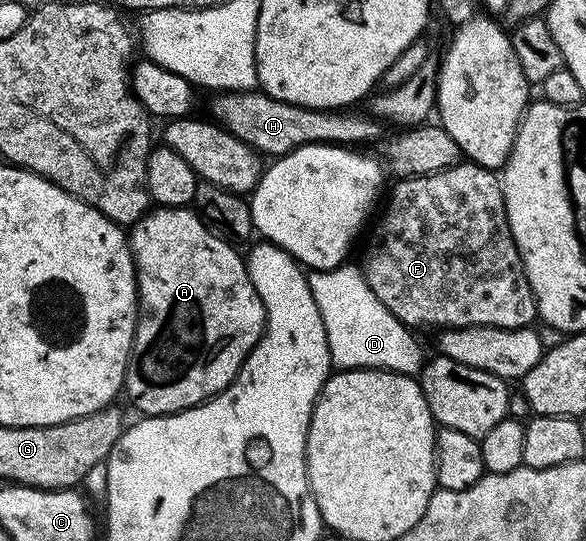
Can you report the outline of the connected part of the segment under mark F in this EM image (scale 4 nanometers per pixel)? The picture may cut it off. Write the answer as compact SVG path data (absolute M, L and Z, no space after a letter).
M460 160L458 165L450 165L448 169L442 169L436 173L430 173L424 177L405 177L394 182L391 189L391 198L387 201L387 210L379 221L379 226L371 233L371 242L367 245L367 254L363 257L361 268L363 277L369 283L373 295L393 311L393 315L403 325L412 330L419 331L422 325L436 325L436 330L464 329L465 327L497 327L498 329L525 329L534 322L537 317L535 296L529 287L527 272L523 270L523 260L519 254L517 243L511 234L507 208L503 198L503 182L492 170L475 164L474 161Z

